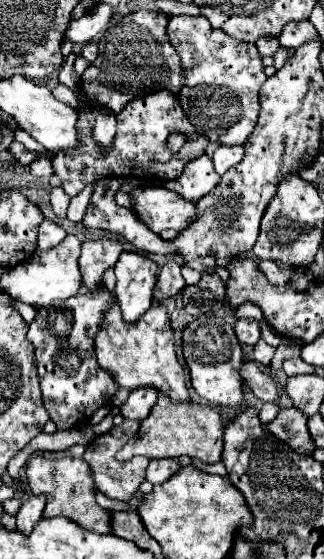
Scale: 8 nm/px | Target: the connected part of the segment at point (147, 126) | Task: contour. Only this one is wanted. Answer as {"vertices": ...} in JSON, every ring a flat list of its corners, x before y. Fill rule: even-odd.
{"vertices":[[155,91,151,95,133,99,117,113,117,135,113,139,111,151,101,151,97,141,93,139,93,123,95,117,91,113,79,113,79,131,83,131,83,147,79,151,59,151,53,159,55,175,61,179,61,187,69,197,75,197,83,191,87,183,95,183,101,177,139,177,139,179,159,179,171,181,183,173,183,167,195,157,203,155,209,141,195,133,189,117,179,105,179,99,171,91],[171,131,183,131,191,135,187,147,179,151,179,155,171,155,167,151,167,135]]}

